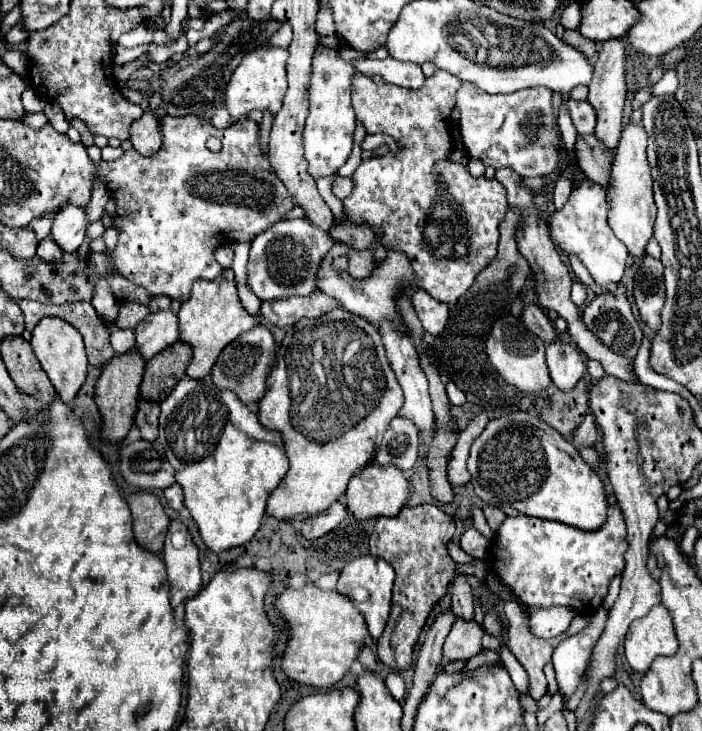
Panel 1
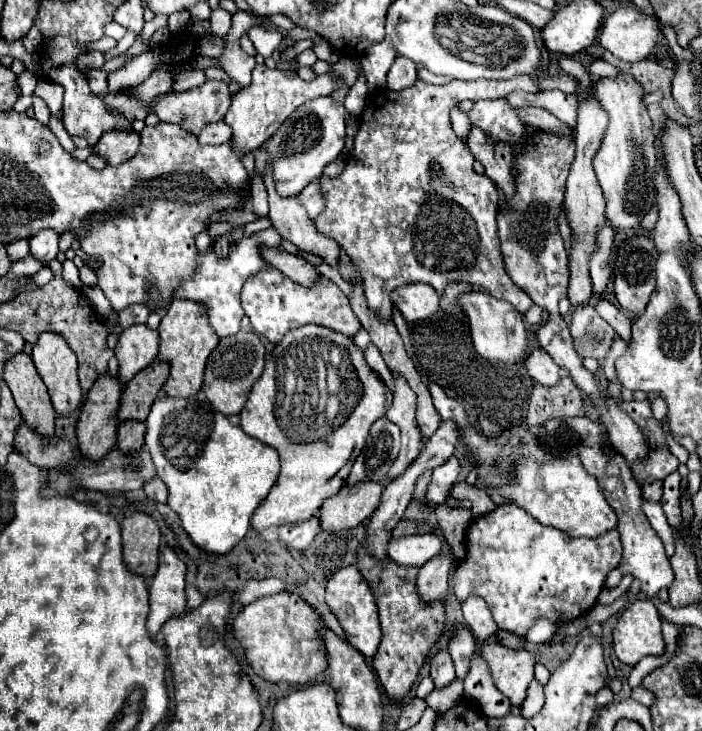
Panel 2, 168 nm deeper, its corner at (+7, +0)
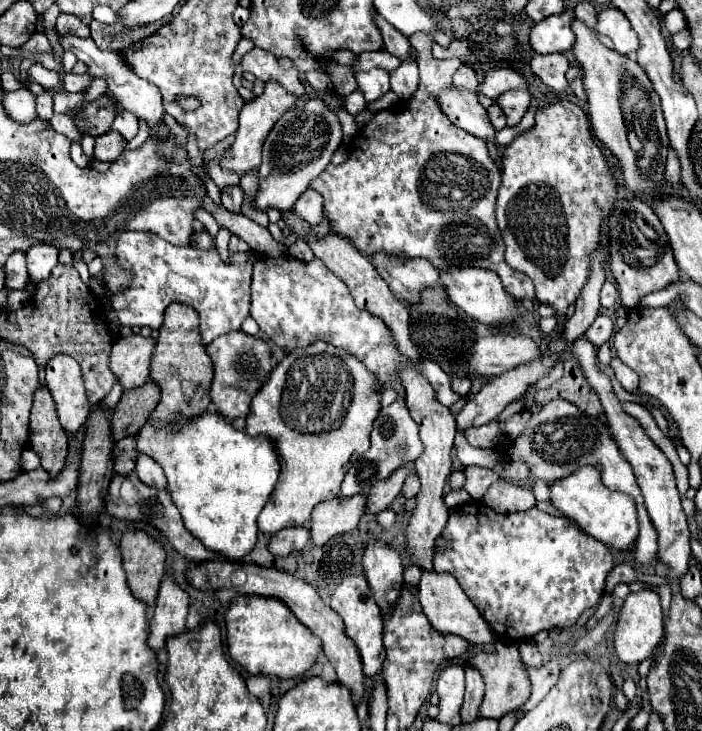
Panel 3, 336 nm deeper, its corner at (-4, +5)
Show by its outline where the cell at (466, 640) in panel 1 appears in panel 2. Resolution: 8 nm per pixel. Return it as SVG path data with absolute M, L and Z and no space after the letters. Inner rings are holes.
M448 650L438 652L430 662L430 678L434 680L434 688L446 688L454 682L452 658L448 658Z

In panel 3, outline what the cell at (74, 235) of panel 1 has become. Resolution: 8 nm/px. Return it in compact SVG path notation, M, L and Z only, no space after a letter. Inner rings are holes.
M33 245L27 251L27 269L35 281L49 277L51 269L59 263L59 249L55 245Z

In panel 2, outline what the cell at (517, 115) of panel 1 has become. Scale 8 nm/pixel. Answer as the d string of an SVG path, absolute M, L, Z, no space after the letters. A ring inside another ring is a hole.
M504 98L498 100L478 100L468 112L472 124L480 126L492 138L502 142L518 142L526 136L526 128L520 122L516 108L512 108Z

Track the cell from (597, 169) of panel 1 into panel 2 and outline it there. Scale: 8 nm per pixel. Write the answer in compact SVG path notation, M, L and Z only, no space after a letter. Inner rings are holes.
M522 106L516 110L520 120L526 124L526 126L532 126L532 128L542 128L546 132L554 132L554 134L566 134L570 136L572 130L568 126L564 126L558 118L554 118L548 110L544 108L534 108L534 106Z

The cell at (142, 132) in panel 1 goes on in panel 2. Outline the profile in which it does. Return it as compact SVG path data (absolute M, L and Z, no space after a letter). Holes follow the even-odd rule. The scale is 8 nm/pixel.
M110 130L100 136L100 142L96 142L94 154L102 156L106 160L106 164L118 166L118 164L126 162L128 158L132 158L132 154L136 154L136 150L140 146L138 138L140 138L138 132L128 134L128 132Z

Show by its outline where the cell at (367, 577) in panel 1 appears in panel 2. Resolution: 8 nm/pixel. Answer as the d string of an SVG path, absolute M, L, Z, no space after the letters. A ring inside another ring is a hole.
M346 566L338 570L326 584L326 604L338 618L344 628L346 640L364 656L374 658L380 644L380 622L376 618L376 606L372 606L372 594L368 594L368 586L364 586L364 578L354 566Z

